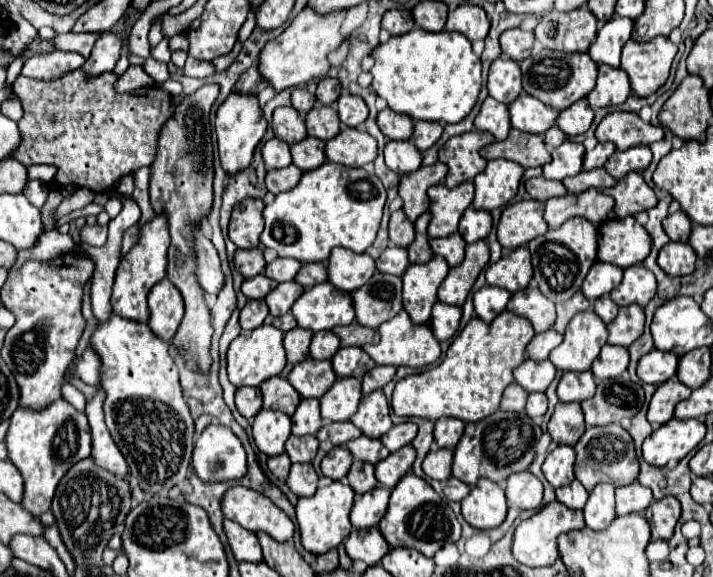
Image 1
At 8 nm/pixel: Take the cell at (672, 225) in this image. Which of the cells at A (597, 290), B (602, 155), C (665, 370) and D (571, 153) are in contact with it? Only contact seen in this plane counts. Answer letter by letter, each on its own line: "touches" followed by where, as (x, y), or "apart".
A: apart
B: apart
C: apart
D: apart

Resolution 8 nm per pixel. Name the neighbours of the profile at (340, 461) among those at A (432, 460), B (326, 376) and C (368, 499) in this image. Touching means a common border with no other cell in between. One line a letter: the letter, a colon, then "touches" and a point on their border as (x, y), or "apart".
A: apart
B: apart
C: apart

